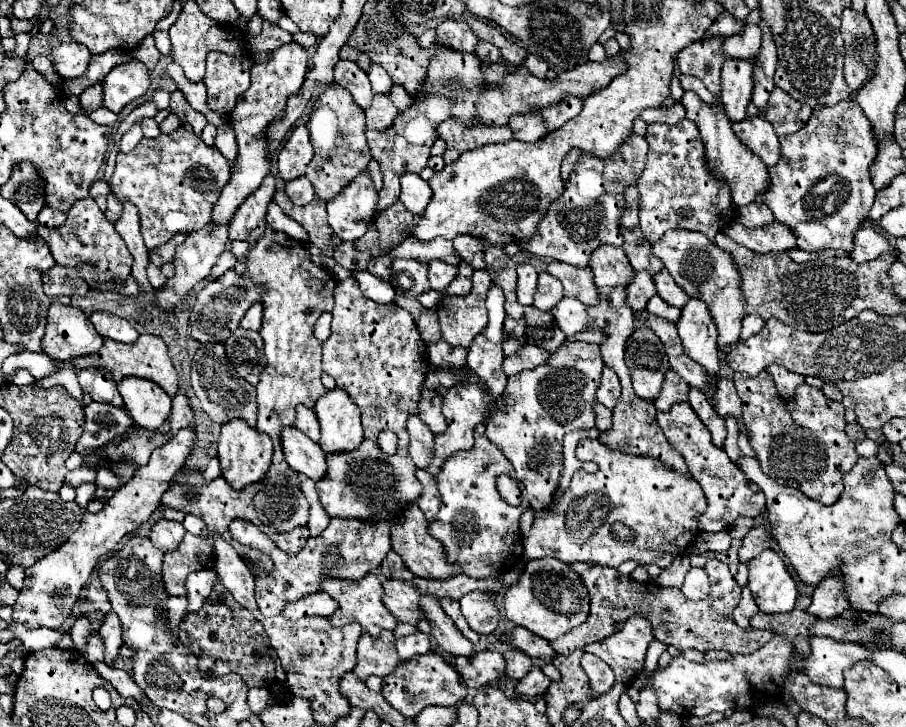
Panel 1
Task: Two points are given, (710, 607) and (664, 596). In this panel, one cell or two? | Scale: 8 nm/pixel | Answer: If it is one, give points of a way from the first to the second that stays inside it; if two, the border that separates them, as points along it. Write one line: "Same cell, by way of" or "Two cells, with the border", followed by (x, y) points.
Same cell, by way of (687, 611)

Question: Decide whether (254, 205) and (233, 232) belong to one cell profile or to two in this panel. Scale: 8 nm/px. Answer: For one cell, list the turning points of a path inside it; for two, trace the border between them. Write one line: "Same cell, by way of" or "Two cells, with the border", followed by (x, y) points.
Same cell, by way of (244, 214)

